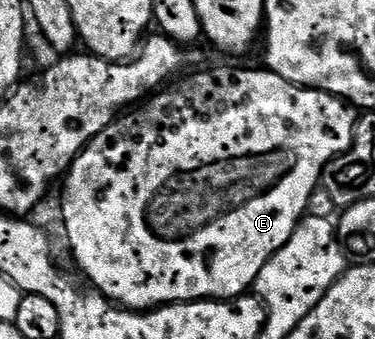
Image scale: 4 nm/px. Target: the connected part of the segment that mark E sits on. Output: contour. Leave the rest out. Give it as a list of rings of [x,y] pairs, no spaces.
[[[214,67],[211,71],[184,75],[153,92],[133,109],[119,114],[113,123],[86,144],[64,176],[66,188],[62,191],[62,223],[66,226],[66,239],[79,269],[90,278],[89,286],[93,290],[111,303],[132,311],[148,311],[168,303],[193,303],[199,299],[229,301],[247,294],[253,288],[260,269],[264,269],[267,261],[289,241],[307,214],[308,197],[312,197],[321,184],[322,170],[331,159],[343,155],[354,144],[355,108],[336,95],[316,91],[312,87],[297,87],[295,83],[284,81],[284,77],[275,71],[265,69],[245,71],[242,67]]]

